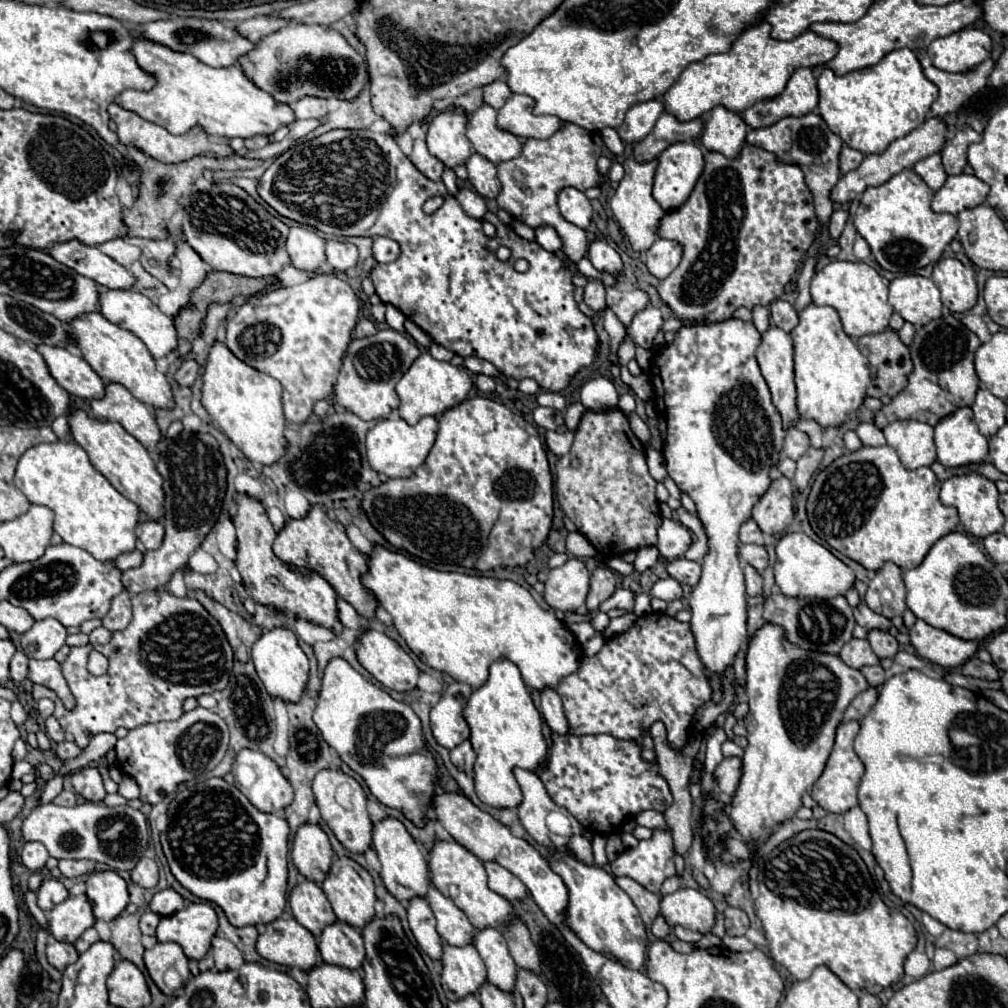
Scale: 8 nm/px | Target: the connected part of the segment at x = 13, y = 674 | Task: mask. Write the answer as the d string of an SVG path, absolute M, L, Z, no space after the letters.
M18 650L10 662L10 678L14 682L22 682L26 674L28 674L28 658L24 656L24 652Z

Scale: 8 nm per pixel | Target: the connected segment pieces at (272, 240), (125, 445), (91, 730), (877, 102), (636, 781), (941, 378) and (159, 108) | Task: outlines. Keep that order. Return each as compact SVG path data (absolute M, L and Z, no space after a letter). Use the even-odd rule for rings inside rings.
M230 182L212 184L208 192L196 192L192 196L184 208L182 234L188 246L194 248L212 270L266 278L290 264L286 252L288 226L268 214L246 190Z
M80 408L70 410L68 426L74 442L88 452L92 466L98 472L102 472L122 496L138 504L140 510L148 514L148 518L158 520L160 506L164 502L164 490L162 490L162 476L158 474L154 460L148 456L148 450L134 436L130 436L118 422L102 422L102 420L90 418Z
M164 588L160 590L148 590L148 592L140 592L132 596L132 622L128 624L128 628L114 632L112 640L104 646L80 646L80 648L70 648L68 658L60 664L62 666L62 674L72 690L72 694L76 696L76 708L74 710L66 710L62 706L62 702L56 698L56 694L44 686L34 686L32 688L32 698L40 700L40 698L50 698L56 704L54 710L54 718L60 722L64 732L74 734L76 744L80 748L88 746L90 734L100 734L100 732L116 732L120 726L132 730L138 728L142 724L148 722L162 722L162 720L178 720L182 716L182 702L190 696L198 698L202 694L212 694L216 690L224 690L230 678L230 670L232 670L232 648L226 640L226 634L222 630L222 626L206 612L206 608L194 600L194 598L176 598L172 594L168 594ZM92 650L98 650L100 654L104 654L110 662L108 674L106 678L100 676L92 676L88 672L88 654Z
M910 48L892 50L876 66L844 76L824 68L818 76L818 92L818 110L824 122L850 148L862 154L884 152L892 140L916 130L938 98L938 88L922 74L922 66Z
M552 732L546 766L538 770L554 804L566 808L584 828L610 838L620 824L644 810L664 812L672 804L668 782L658 774L658 762L642 758L642 746L634 740L618 740L610 734L560 736Z
M950 312L926 326L920 326L914 342L910 344L914 370L908 378L908 386L902 390L902 394L894 396L888 406L882 406L878 412L874 412L874 424L884 428L896 420L918 420L936 426L942 418L954 414L954 410L972 406L978 390L978 376L974 372L974 354L978 346L978 336Z
M138 40L132 48L140 68L154 74L158 84L150 92L124 90L118 96L118 104L124 110L138 114L140 118L166 128L170 134L188 134L194 126L202 126L210 136L222 138L252 138L252 136L272 136L278 128L290 126L294 110L290 104L274 102L272 94L254 86L240 66L230 68L210 68L198 62L190 54L174 52L166 46L154 44L150 40Z

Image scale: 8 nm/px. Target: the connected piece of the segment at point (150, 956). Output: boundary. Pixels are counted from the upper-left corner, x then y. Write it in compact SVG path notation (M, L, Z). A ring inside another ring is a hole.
M158 942L154 948L144 952L148 974L164 994L173 994L192 978L189 960L176 942Z

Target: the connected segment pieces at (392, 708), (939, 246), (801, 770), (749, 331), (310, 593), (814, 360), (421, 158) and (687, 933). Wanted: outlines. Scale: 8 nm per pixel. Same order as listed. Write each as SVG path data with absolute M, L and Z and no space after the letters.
M332 658L322 676L314 722L328 746L366 780L378 802L400 808L406 818L422 826L424 818L430 816L426 806L432 804L434 796L436 762L426 750L420 718L408 704L396 702L380 686L368 682L344 658Z
M910 168L898 172L896 176L892 176L888 182L884 182L882 186L874 186L874 188L866 188L864 196L860 200L860 206L856 210L854 216L854 226L858 230L858 234L868 242L876 262L890 272L900 272L900 274L912 274L928 264L936 264L946 248L946 244L950 244L958 232L958 222L952 214L936 214L932 212L930 204L932 204L932 196L934 192L926 186L926 182Z
M766 622L750 636L746 652L746 696L750 710L744 718L748 748L744 750L742 758L742 780L730 808L730 820L746 842L758 840L774 824L796 814L796 810L802 806L804 792L812 788L826 766L834 744L834 732L842 722L846 706L866 688L868 684L860 670L846 666L836 654L806 652L800 646L794 646L778 624Z
M736 318L712 326L684 326L676 332L676 338L670 346L658 350L650 368L650 380L656 392L654 402L658 410L658 426L664 444L662 454L668 476L682 492L694 500L698 518L706 526L710 546L710 552L702 564L702 578L690 596L690 626L696 640L696 652L702 666L710 674L722 674L722 678L726 678L726 668L734 664L738 650L742 650L748 638L748 604L744 574L738 562L738 528L750 518L752 506L768 490L768 472L778 462L778 454L786 436L782 430L780 414L772 406L770 390L754 358L760 340L762 338L752 322Z
M238 494L236 498L236 516L232 518L236 526L236 540L238 540L238 556L236 556L236 568L244 580L244 586L248 588L250 596L254 602L272 606L278 610L288 610L298 618L316 622L326 628L334 628L338 620L338 610L336 610L336 592L334 588L316 572L306 568L294 568L286 562L282 562L274 552L272 552L272 542L276 538L276 530L272 528L266 508L262 506L260 500L248 496L248 494Z
M806 306L790 336L794 342L794 374L798 388L796 404L800 418L812 418L820 426L836 426L844 422L846 414L860 408L870 382L870 370L868 360L844 332L838 312L832 306Z
M416 140L414 142L414 150L410 154L410 160L412 164L430 180L440 180L442 176L442 162L438 162L438 158L434 158L428 148L426 148L426 142L424 140Z
M676 926L676 928L674 928L674 934L676 934L680 940L692 942L692 944L696 944L696 942L702 938L700 932L694 932L694 930L688 930L688 928L682 928L682 926Z

